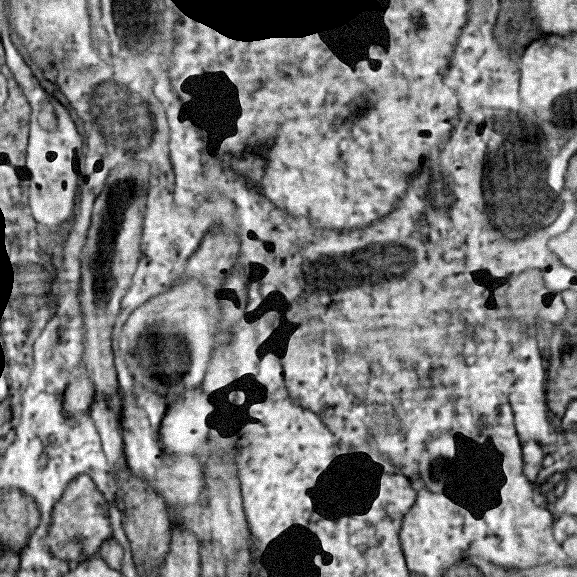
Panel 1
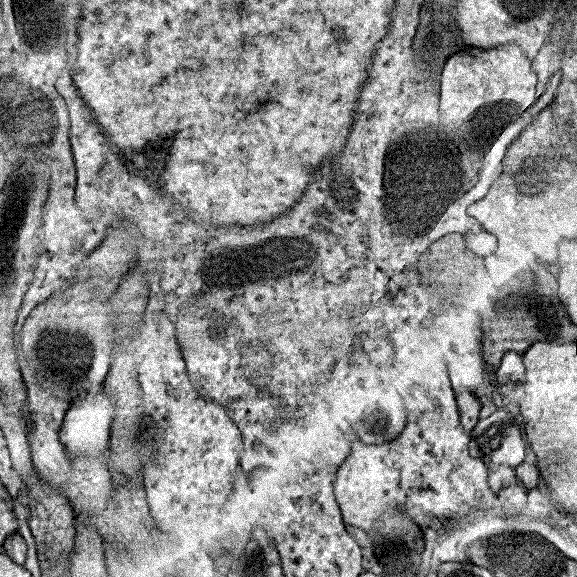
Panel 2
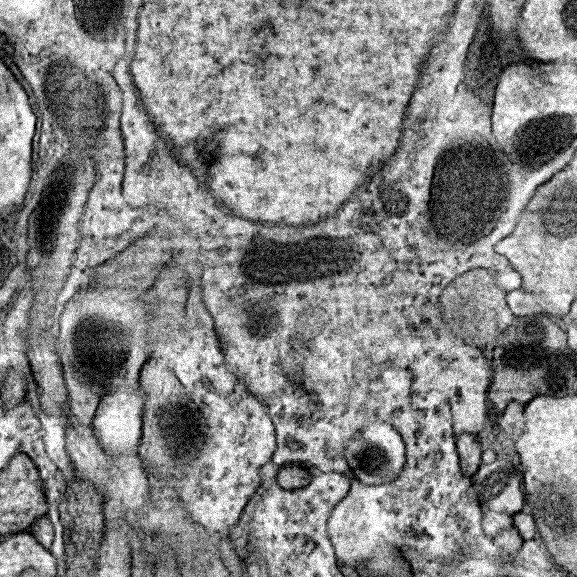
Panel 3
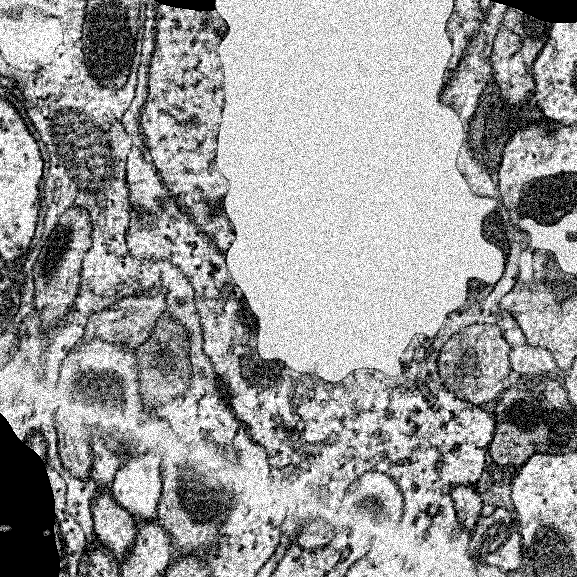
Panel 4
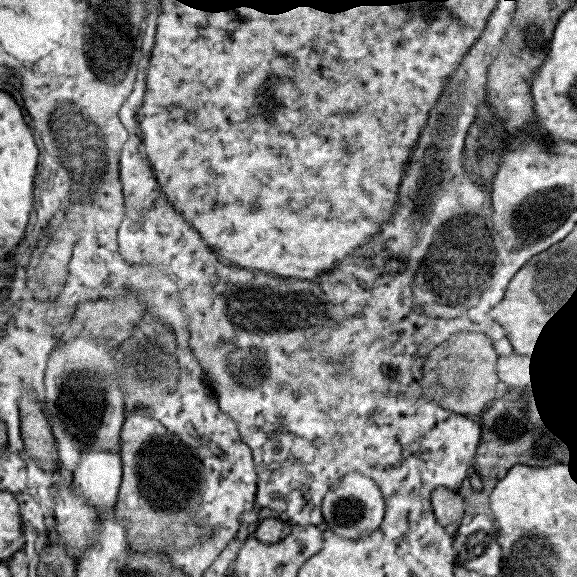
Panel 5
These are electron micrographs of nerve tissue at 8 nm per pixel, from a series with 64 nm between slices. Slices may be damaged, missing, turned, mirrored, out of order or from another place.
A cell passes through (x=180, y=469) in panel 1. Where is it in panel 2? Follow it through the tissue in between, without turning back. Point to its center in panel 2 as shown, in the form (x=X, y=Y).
(x=90, y=490)

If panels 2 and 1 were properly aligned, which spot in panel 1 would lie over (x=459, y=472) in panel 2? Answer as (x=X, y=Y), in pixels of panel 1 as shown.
(x=523, y=519)

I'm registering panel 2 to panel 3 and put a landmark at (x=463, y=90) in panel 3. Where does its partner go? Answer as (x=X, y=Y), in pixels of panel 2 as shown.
(x=409, y=83)

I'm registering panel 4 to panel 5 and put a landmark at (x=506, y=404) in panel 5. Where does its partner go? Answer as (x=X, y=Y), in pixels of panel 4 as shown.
(x=521, y=394)

